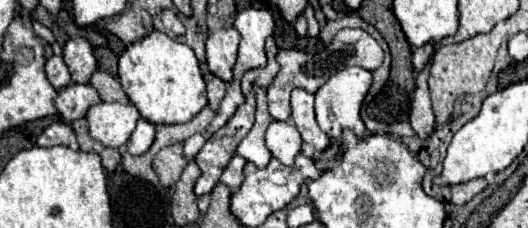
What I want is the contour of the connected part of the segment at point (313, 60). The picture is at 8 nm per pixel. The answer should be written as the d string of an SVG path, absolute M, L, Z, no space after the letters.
M343 28L341 32L337 32L333 42L321 54L305 54L301 50L279 50L277 62L281 66L281 70L275 76L273 84L267 88L269 114L273 120L287 120L291 116L289 94L293 88L303 88L307 92L315 92L325 80L329 80L329 76L333 76L341 68L349 68L349 66L361 66L361 68L367 68L369 72L373 72L383 62L383 50L377 44L377 40L371 38L365 30Z

